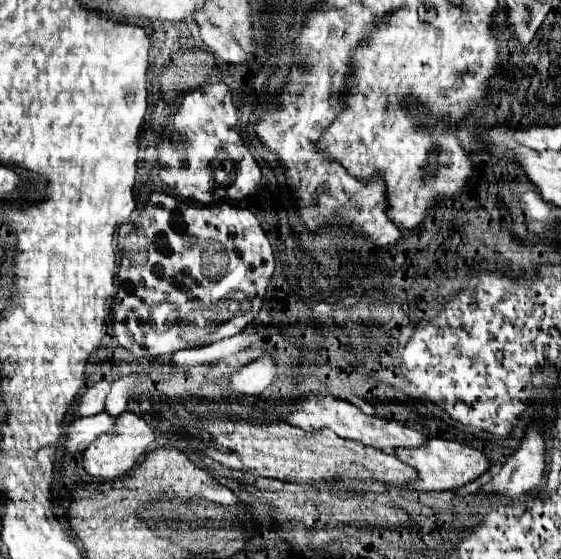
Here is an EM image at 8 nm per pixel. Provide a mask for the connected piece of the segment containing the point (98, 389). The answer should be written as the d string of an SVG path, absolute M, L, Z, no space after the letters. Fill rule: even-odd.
M99 381L95 385L85 387L79 393L79 403L73 409L73 417L71 419L81 419L81 417L91 417L91 415L101 413L103 403L105 403L105 397L109 393L109 387L111 385L107 381Z

